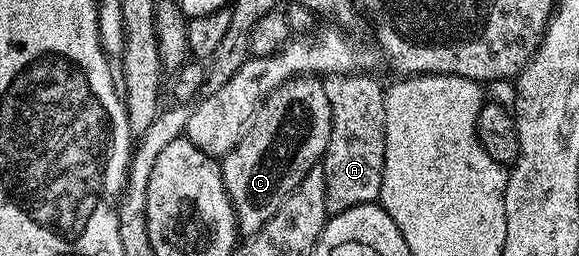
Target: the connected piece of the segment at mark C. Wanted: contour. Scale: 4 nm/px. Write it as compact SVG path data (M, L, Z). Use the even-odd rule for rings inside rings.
M296 75L288 79L283 85L279 85L265 98L261 108L254 115L241 140L220 160L223 185L227 189L227 197L233 206L233 212L237 218L237 230L242 236L254 235L291 197L293 190L307 177L311 168L318 166L325 158L325 150L331 137L331 101L327 101L327 92L323 89L320 78L312 75Z

